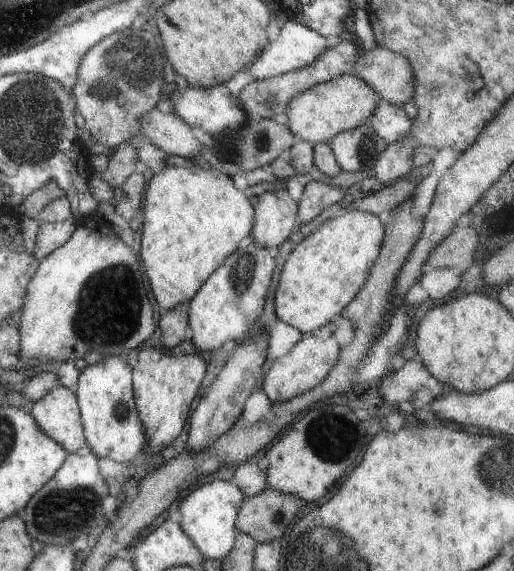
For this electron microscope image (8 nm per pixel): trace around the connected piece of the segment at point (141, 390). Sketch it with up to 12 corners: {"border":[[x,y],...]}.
{"border":[[135,354],[130,380],[146,461],[185,427],[206,365]]}

